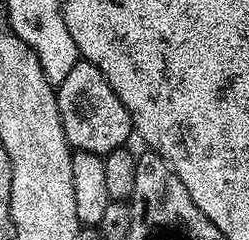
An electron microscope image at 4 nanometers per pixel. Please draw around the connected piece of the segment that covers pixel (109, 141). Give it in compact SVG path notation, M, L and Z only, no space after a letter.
M80 60L65 76L56 90L60 120L64 124L64 136L74 150L105 155L127 145L134 134L134 126L128 116L128 108L120 104L120 96L112 92L108 80L92 63Z

